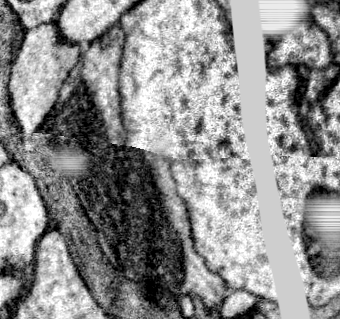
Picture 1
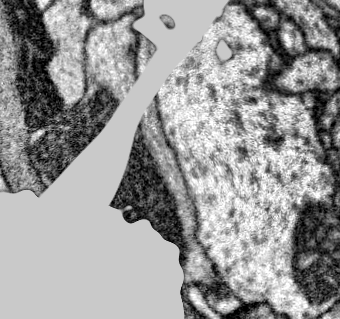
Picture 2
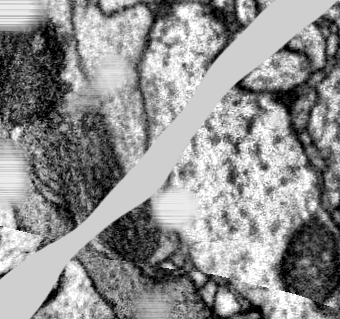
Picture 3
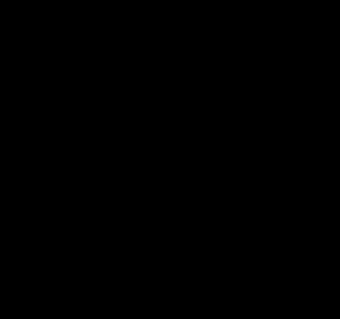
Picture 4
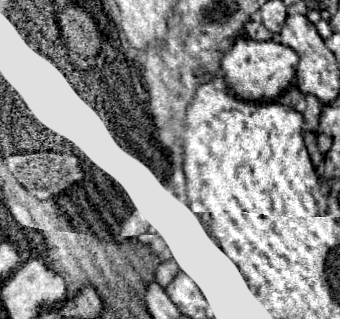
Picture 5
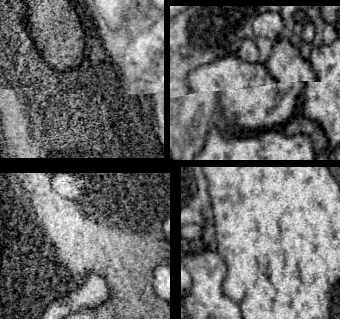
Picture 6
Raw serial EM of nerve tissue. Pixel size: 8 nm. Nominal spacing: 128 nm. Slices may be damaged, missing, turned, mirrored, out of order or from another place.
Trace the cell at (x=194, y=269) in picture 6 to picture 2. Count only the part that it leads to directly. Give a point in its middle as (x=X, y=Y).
(x=228, y=305)

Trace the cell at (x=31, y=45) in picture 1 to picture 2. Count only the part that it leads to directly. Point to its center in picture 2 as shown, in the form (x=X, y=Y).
(x=66, y=24)

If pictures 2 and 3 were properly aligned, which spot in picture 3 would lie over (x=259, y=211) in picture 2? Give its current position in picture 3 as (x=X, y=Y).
(x=241, y=207)

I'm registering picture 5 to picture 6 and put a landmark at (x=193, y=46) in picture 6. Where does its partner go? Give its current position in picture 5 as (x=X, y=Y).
(x=205, y=34)

